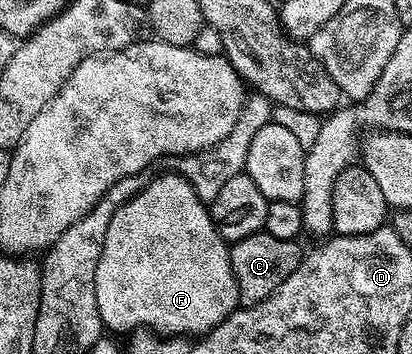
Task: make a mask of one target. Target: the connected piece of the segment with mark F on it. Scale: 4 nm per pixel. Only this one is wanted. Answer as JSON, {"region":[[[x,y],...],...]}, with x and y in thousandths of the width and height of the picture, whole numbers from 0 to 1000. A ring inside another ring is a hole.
{"region":[[[383,489],[330,556],[301,568],[262,624],[262,661],[233,749],[233,862],[260,938],[313,941],[359,924],[386,946],[488,952],[578,876],[578,808],[558,734],[558,698],[510,610],[507,582],[447,497]]]}

